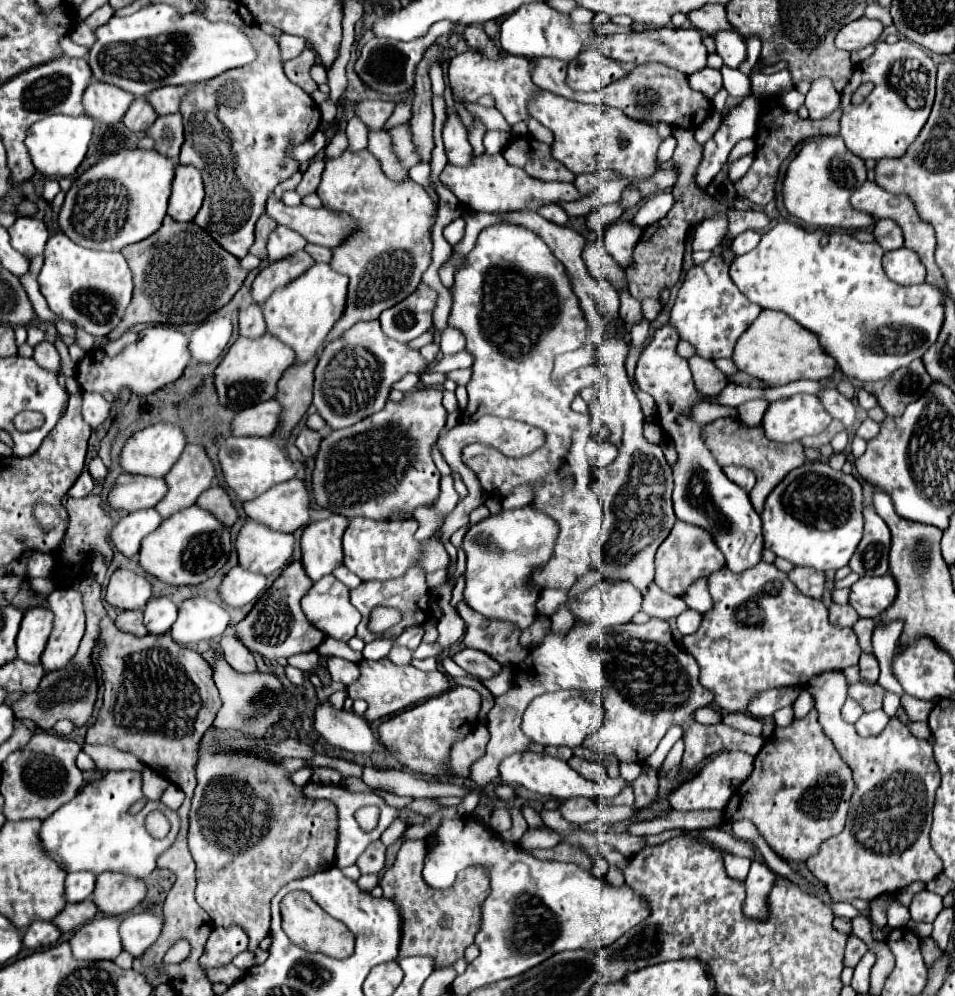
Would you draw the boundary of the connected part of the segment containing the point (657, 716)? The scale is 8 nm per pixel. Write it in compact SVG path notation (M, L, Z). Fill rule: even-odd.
M652 618L646 624L622 624L618 626L618 634L602 634L594 624L574 624L566 634L558 634L550 628L542 642L532 648L518 666L520 672L514 676L512 688L496 698L496 704L488 714L490 740L486 752L470 766L470 780L478 788L498 778L498 764L502 758L522 752L532 744L522 732L522 712L526 706L536 696L558 690L594 692L594 688L602 688L606 710L604 724L596 734L584 740L584 746L600 756L614 754L618 760L644 762L674 724L682 726L686 736L684 768L694 768L710 754L722 750L742 750L756 756L764 744L760 736L750 736L724 724L702 726L692 720L694 710L712 704L712 694L698 682L696 660L674 642L668 622L660 618ZM632 672L656 674L638 678ZM638 682L640 686L636 686Z

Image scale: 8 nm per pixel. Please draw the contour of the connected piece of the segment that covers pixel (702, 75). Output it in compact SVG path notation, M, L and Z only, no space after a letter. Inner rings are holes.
M702 68L702 72L694 72L688 76L690 80L690 88L694 88L696 92L702 92L708 98L714 98L714 94L722 88L722 74L720 70L714 68Z

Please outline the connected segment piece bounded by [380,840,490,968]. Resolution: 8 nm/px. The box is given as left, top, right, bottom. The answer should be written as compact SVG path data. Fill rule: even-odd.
M404 840L390 870L384 872L380 886L384 896L394 900L402 910L402 942L400 954L428 954L434 956L436 968L450 966L464 956L466 946L474 942L480 928L482 902L490 894L490 880L482 868L468 868L458 874L456 886L452 890L434 890L422 877L422 863L426 856L425 840ZM396 884L406 884L404 888Z

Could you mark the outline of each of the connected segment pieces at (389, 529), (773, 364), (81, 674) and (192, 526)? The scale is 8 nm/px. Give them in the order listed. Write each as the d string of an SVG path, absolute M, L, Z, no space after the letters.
M352 518L350 526L344 532L344 566L352 570L362 582L402 578L412 568L412 564L420 566L426 574L446 568L450 556L442 546L440 538L430 538L420 542L414 538L416 528L418 522L414 518L406 518L406 520Z
M762 310L760 316L750 324L750 328L738 338L732 360L736 362L738 370L774 386L784 386L802 378L824 380L832 376L836 368L836 360L826 354L814 332L804 330L784 312L774 310Z
M76 578L72 582L72 586L84 594L84 606L86 606L86 634L80 642L76 656L62 670L48 672L42 678L38 690L24 694L22 698L18 698L12 704L12 712L16 718L32 720L36 726L40 726L44 730L52 730L54 724L62 718L72 720L76 726L88 724L88 720L92 718L92 710L94 710L96 694L98 694L98 678L96 678L96 668L92 662L92 652L98 646L100 620L106 616L106 610L102 604L102 588L100 588L100 584L96 584L90 578Z
M194 504L166 518L154 532L150 532L142 540L140 564L148 574L156 576L166 584L186 586L186 584L200 584L212 578L228 562L230 552L232 552L230 530L222 526L222 522L212 516L212 512L206 512L204 508Z

